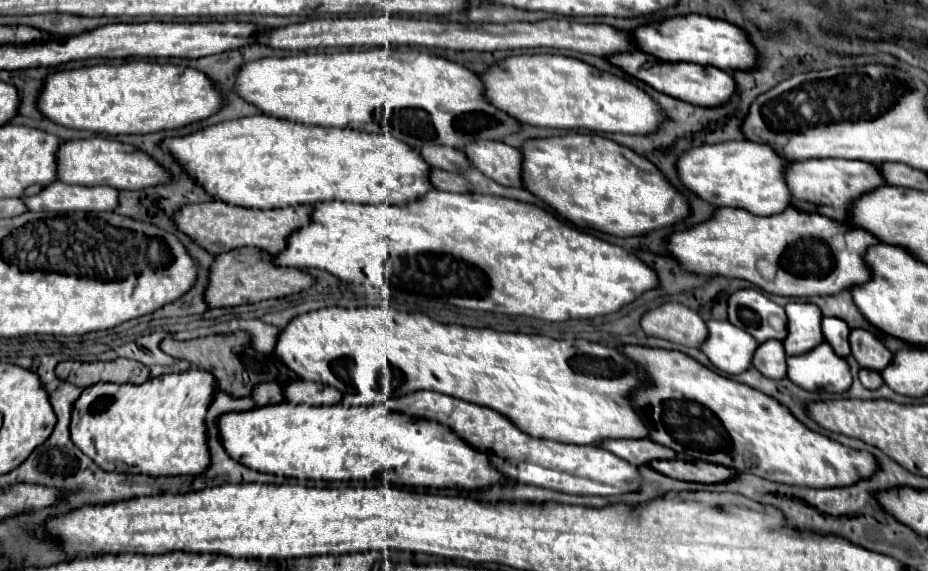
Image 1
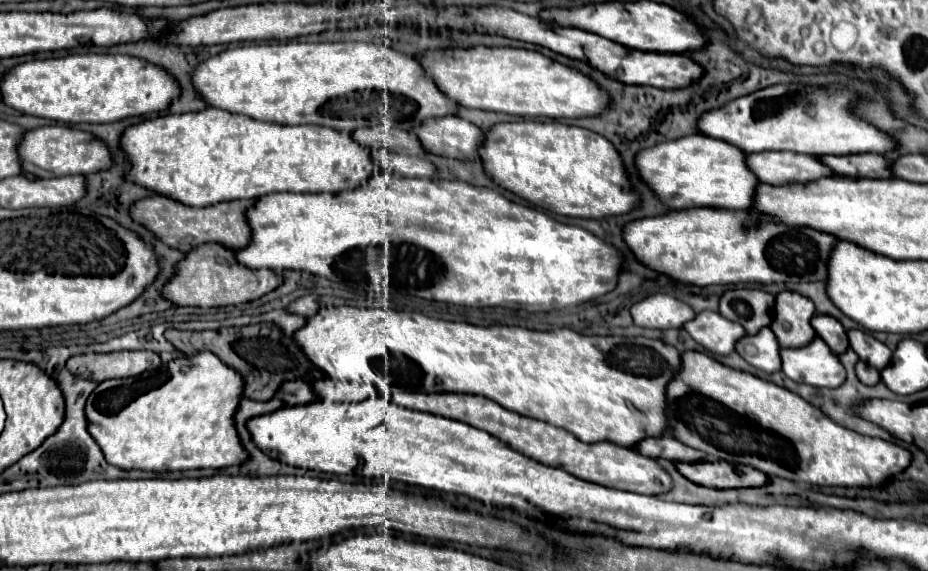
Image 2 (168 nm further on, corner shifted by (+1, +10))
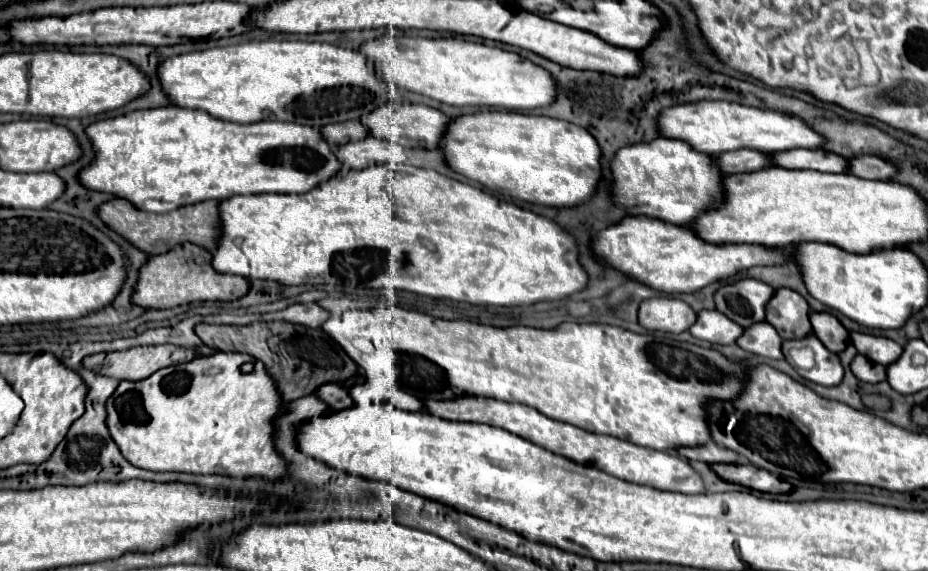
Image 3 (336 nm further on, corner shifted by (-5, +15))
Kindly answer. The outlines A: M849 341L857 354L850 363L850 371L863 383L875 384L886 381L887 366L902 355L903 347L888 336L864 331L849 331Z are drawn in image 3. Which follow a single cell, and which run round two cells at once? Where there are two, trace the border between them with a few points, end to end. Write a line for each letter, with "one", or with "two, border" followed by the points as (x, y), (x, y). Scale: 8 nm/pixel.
A: two, border (857, 353), (859, 352), (875, 363), (881, 363), (886, 367)

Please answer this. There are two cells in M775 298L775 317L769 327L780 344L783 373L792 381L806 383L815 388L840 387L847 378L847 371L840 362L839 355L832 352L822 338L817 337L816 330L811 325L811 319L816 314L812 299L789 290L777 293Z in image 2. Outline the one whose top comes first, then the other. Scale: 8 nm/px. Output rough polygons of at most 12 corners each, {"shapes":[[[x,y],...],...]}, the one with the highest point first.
{"shapes":[[[777,293],[769,327],[780,348],[799,348],[817,336],[812,299]],[[817,336],[781,348],[783,373],[832,389],[847,378],[839,355]]]}

